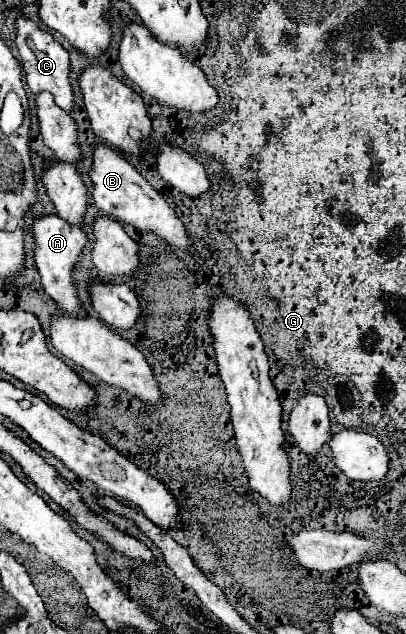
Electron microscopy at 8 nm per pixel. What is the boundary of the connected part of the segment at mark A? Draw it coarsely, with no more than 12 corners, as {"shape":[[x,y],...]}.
{"shape":[[56,214],[34,216],[34,264],[64,312],[80,314],[72,282],[86,234]]}

